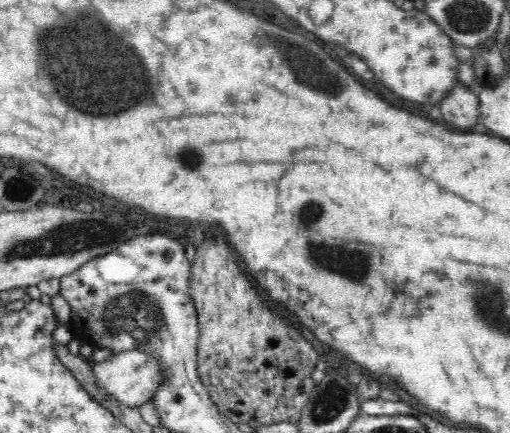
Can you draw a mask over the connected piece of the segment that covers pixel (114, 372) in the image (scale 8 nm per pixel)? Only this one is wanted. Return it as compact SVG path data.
M128 350L122 353L113 353L105 362L92 362L92 373L96 383L104 393L116 398L118 403L126 407L140 407L152 400L158 392L158 387L164 382L162 363L152 353L142 350Z

